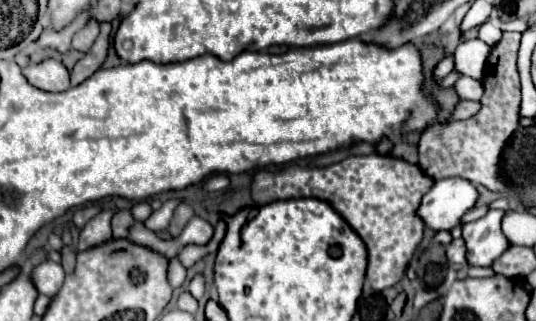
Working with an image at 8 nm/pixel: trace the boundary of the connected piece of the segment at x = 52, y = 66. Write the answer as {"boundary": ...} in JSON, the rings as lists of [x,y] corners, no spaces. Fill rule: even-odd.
{"boundary":[[[48,59],[38,65],[26,65],[22,69],[22,75],[26,81],[42,91],[66,91],[70,89],[70,75],[62,61],[58,59]]]}

